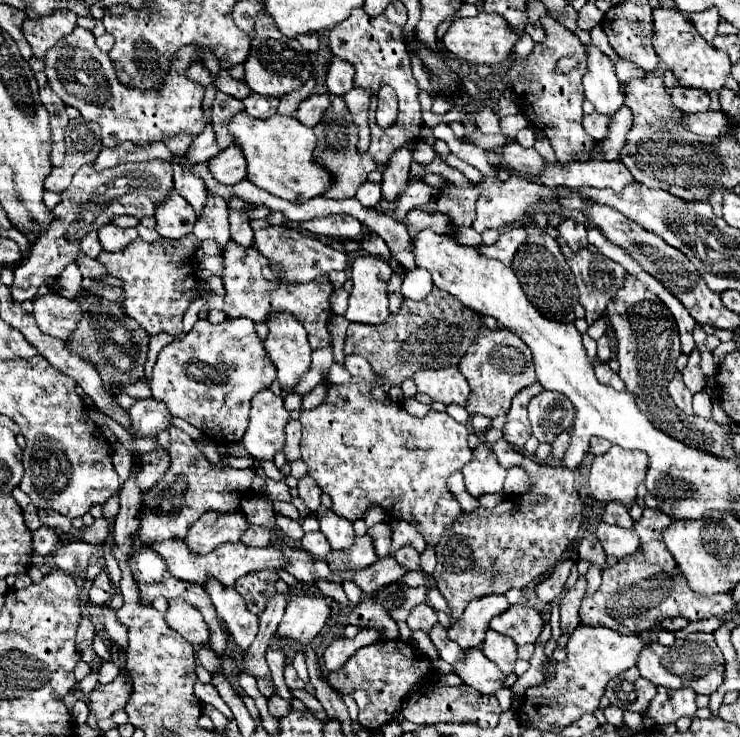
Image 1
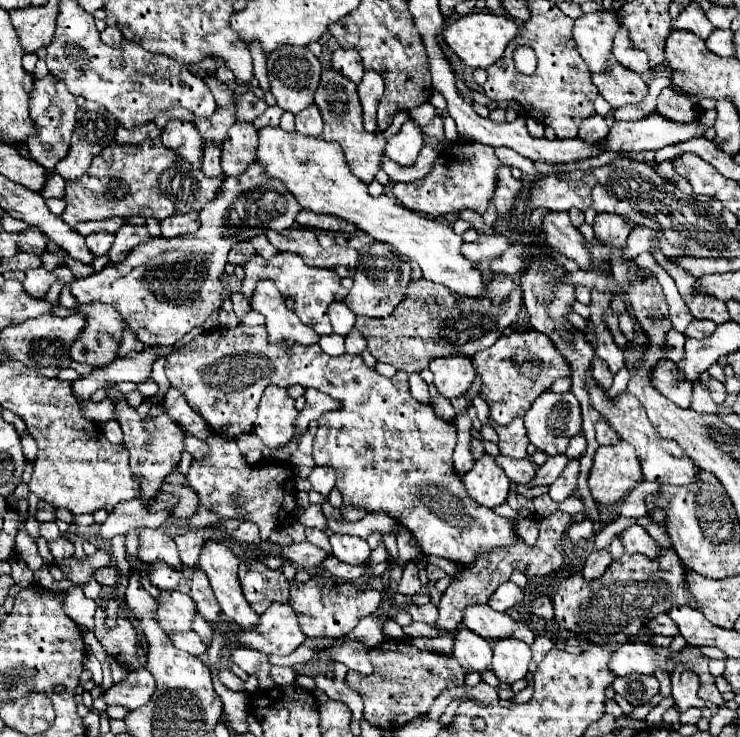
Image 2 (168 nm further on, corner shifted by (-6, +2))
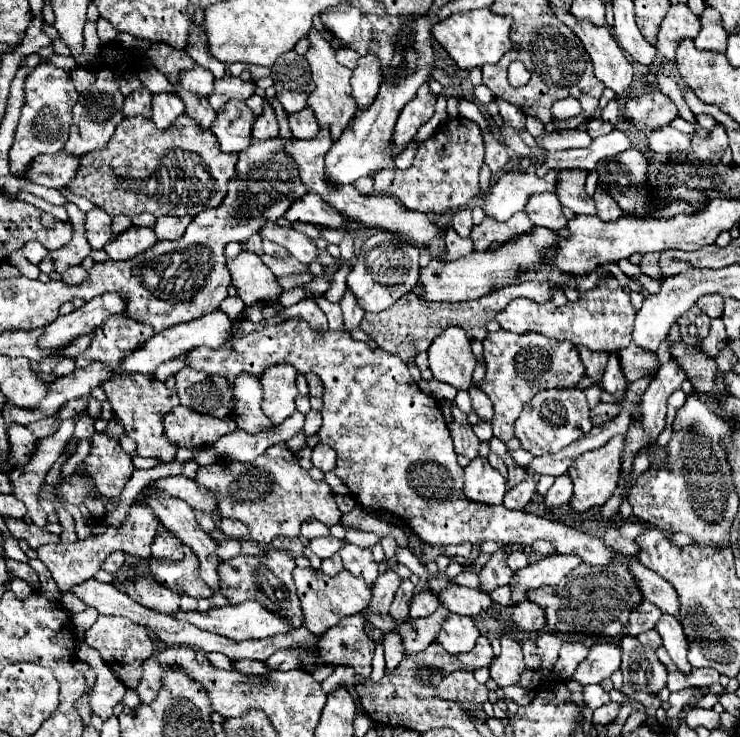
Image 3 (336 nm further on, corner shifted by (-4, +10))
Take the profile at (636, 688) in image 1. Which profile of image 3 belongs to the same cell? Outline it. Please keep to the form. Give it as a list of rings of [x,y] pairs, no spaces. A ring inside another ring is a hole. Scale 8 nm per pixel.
[[[623,636],[623,692],[641,702],[647,714],[661,708],[657,692],[667,684],[667,668],[657,660],[649,646],[643,646],[635,636]]]

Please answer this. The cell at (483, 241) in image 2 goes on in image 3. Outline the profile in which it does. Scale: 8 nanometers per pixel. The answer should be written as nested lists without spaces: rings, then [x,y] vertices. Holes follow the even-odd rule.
[[[453,228],[445,230],[445,246],[447,246],[447,254],[445,260],[457,260],[461,256],[467,256],[469,252],[473,252],[473,244],[471,238],[459,238]]]

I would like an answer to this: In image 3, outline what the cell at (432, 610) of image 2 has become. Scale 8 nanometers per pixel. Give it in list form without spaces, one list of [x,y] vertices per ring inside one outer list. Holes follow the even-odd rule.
[[[419,592],[413,596],[411,600],[411,606],[409,606],[409,616],[411,618],[423,618],[423,616],[429,616],[437,610],[439,606],[439,598],[431,592]]]

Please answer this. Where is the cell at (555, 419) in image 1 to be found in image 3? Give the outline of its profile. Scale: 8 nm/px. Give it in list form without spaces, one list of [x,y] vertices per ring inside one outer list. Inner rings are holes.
[[[553,388],[547,392],[539,392],[521,412],[515,422],[515,436],[521,440],[521,446],[533,456],[545,456],[563,450],[565,446],[587,434],[591,428],[593,424],[589,420],[589,404],[583,390]]]

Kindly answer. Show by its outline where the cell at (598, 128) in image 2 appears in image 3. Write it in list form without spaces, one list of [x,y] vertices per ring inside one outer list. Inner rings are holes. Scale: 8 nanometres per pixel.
[[[565,128],[553,134],[547,134],[543,140],[537,140],[537,142],[541,148],[551,152],[551,150],[567,150],[567,148],[587,148],[591,144],[591,136],[587,130]]]

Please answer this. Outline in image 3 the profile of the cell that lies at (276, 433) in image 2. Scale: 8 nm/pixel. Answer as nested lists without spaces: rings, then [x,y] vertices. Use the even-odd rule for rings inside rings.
[[[289,364],[271,366],[261,376],[261,388],[263,388],[261,410],[275,426],[279,426],[287,416],[295,412],[295,398],[297,398],[295,378],[297,372]]]

